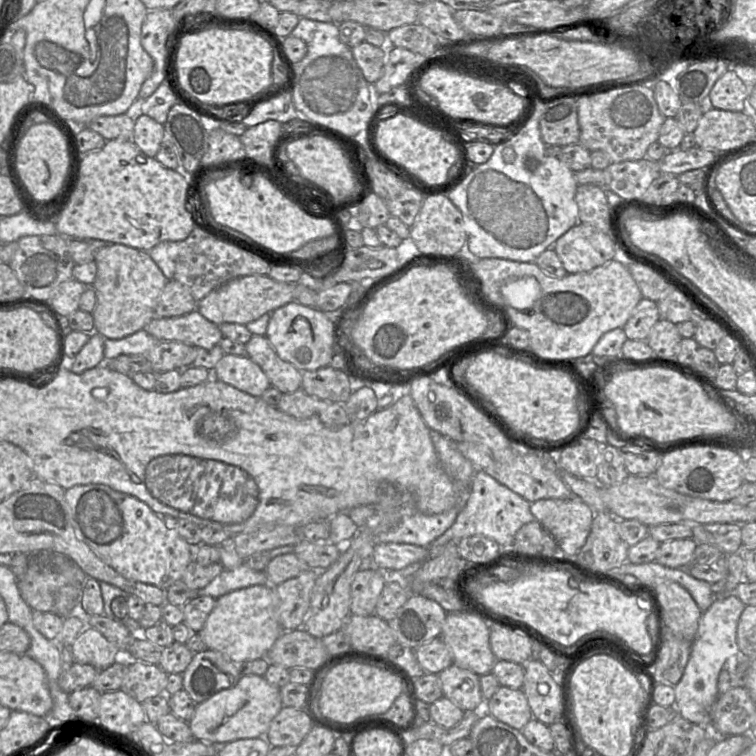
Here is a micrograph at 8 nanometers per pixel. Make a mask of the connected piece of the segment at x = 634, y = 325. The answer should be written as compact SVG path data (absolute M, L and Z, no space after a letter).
M643 297L623 329L628 339L647 340L652 327L659 319L657 302Z

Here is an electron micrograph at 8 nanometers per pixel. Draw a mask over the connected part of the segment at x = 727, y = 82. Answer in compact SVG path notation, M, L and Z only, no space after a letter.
M729 69L716 81L708 97L716 109L742 112L746 87L733 69Z

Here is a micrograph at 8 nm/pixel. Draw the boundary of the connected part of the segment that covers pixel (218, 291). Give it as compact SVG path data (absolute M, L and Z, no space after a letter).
M248 275L234 278L211 291L197 303L197 310L209 321L246 325L265 313L295 301L296 283L279 282L269 275Z

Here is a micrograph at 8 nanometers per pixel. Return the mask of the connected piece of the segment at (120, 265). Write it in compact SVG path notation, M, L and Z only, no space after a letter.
M108 244L95 251L97 265L92 284L96 305L92 317L94 331L108 339L122 339L144 329L154 318L154 309L168 279L148 254L122 244Z

